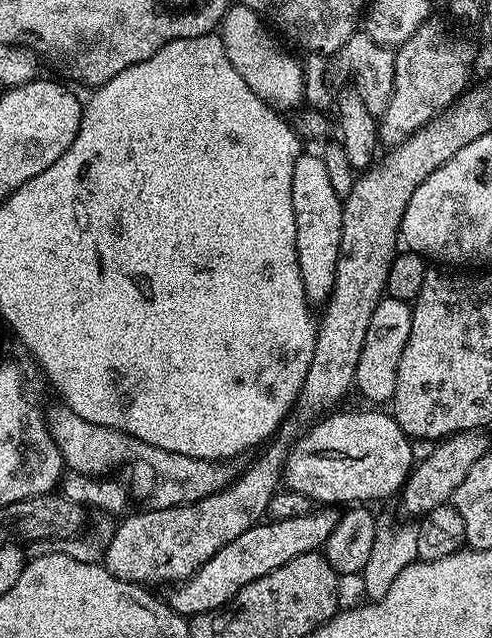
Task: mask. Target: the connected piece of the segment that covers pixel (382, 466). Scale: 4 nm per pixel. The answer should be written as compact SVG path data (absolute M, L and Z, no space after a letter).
M371 410L375 412L339 412L336 416L331 416L328 420L314 423L298 440L295 441L287 457L287 466L283 469L283 479L286 487L293 492L300 492L310 497L313 502L318 502L323 506L355 506L360 502L371 502L367 500L383 500L386 496L391 496L400 491L406 484L408 477L412 473L413 465L416 463L417 455L411 449L413 445L412 437L406 436L401 430L401 426L387 410Z

